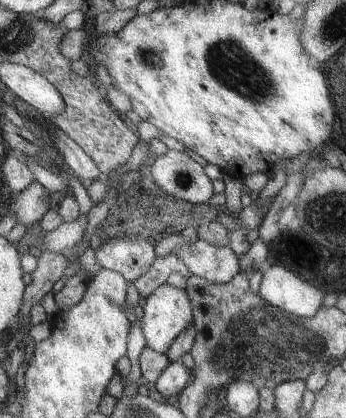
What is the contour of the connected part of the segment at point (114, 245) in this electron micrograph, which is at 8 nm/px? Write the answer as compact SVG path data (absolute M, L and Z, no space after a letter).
M103 238L101 248L95 252L97 264L103 270L123 274L129 282L141 278L157 264L157 254L147 238Z

